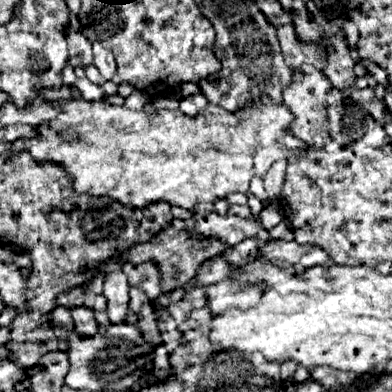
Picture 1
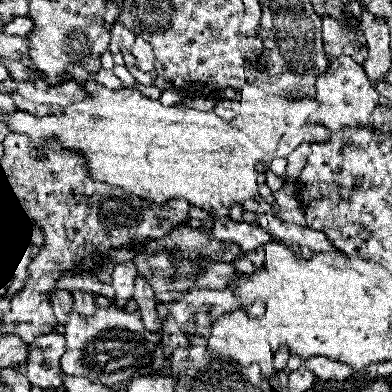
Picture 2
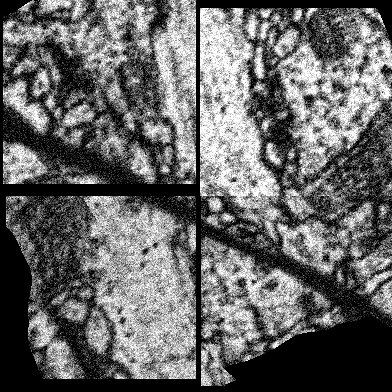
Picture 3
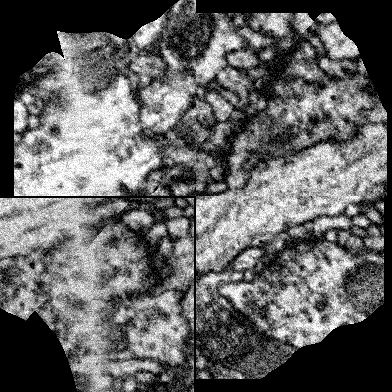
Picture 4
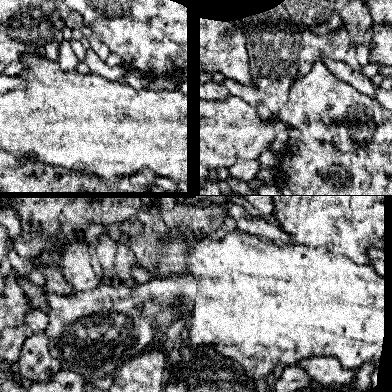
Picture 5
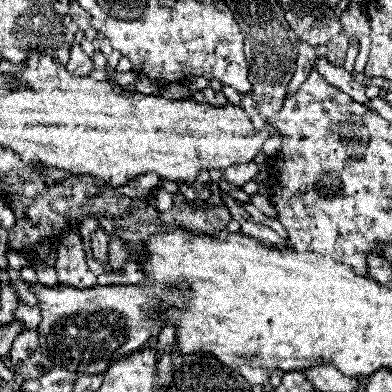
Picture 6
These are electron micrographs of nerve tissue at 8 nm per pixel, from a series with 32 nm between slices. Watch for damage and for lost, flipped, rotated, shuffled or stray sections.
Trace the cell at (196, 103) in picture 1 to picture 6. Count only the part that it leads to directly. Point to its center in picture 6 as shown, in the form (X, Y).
(210, 97)

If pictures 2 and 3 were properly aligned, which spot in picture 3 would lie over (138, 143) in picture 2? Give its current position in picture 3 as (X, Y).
(205, 84)

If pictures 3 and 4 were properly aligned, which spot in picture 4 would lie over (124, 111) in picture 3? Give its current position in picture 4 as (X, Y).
(246, 134)

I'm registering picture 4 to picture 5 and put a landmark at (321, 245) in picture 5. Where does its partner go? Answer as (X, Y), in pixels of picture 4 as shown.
(51, 249)

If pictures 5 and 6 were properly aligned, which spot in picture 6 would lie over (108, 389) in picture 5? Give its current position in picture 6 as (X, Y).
(98, 387)

